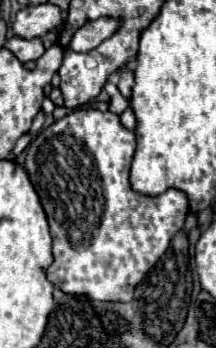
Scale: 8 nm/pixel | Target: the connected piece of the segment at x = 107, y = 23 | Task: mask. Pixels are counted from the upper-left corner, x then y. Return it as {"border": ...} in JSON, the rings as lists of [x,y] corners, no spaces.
{"border":[[[98,18],[92,22],[86,22],[72,38],[70,48],[76,52],[90,52],[94,50],[102,40],[112,36],[118,30],[118,20],[114,18]]]}

